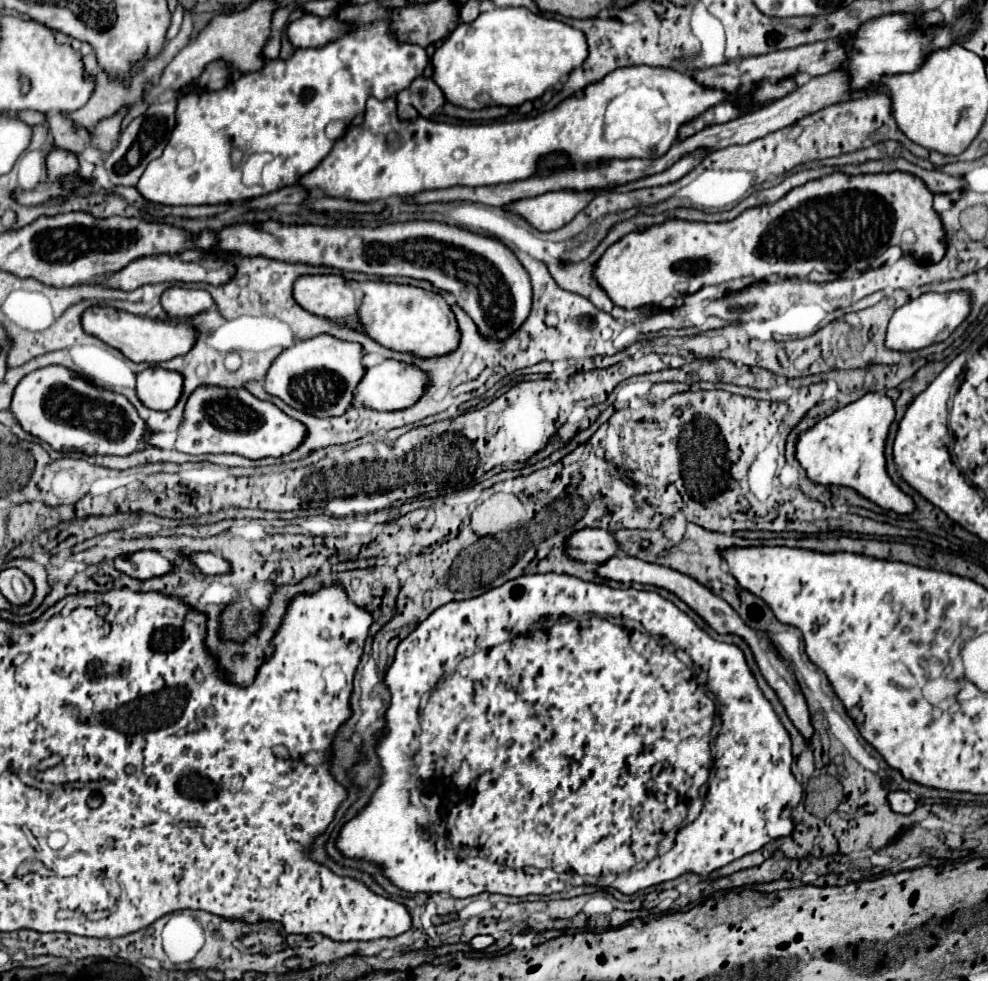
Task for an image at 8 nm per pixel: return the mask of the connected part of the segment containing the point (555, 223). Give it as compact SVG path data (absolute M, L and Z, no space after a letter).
M556 190L556 194L522 198L520 202L512 202L512 206L502 206L502 210L522 216L540 232L552 232L566 226L596 196L598 194L572 194L572 190Z

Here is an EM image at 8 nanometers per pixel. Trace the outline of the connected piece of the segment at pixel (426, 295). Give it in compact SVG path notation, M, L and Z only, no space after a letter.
M336 274L300 276L294 282L294 300L310 314L322 318L342 318L356 324L378 344L416 354L418 358L440 358L452 354L460 344L460 326L450 304L430 290L388 282L356 282Z

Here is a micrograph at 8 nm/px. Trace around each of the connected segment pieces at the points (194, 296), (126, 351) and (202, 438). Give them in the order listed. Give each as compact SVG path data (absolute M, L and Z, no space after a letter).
M172 286L164 290L162 294L162 308L170 318L192 318L200 312L206 312L212 308L214 300L206 290L196 290L196 288L180 288Z
M96 306L96 308L86 310L82 316L82 326L88 334L118 348L124 356L128 356L134 362L158 364L164 360L172 360L176 356L188 354L188 350L192 350L192 346L196 344L196 330L192 330L192 326L188 326L188 322L184 322L184 320L180 320L180 322L150 320L150 318L142 318L142 316L132 316L122 310L114 310L108 306L106 308Z
M202 386L198 388L186 402L184 408L184 422L178 430L178 450L186 454L238 454L250 460L260 460L260 458L282 458L284 454L290 454L304 442L304 424L290 418L284 414L280 408L276 408L272 402L256 400L248 390L244 388L220 388L220 386Z

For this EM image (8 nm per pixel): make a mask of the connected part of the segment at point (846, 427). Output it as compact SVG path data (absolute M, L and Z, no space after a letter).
M866 394L802 432L796 440L794 456L812 482L822 486L848 486L880 508L894 510L898 514L910 514L914 510L912 498L904 494L886 474L884 444L892 420L892 400L882 394Z

